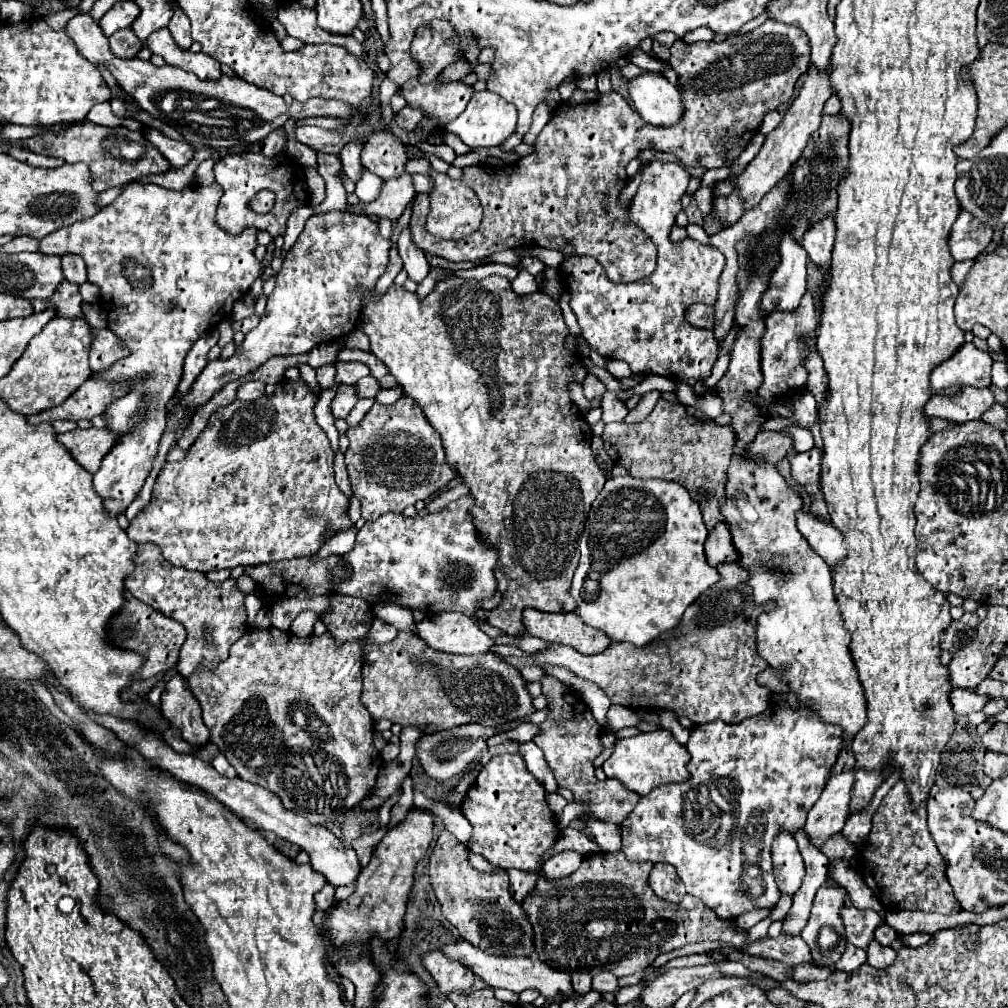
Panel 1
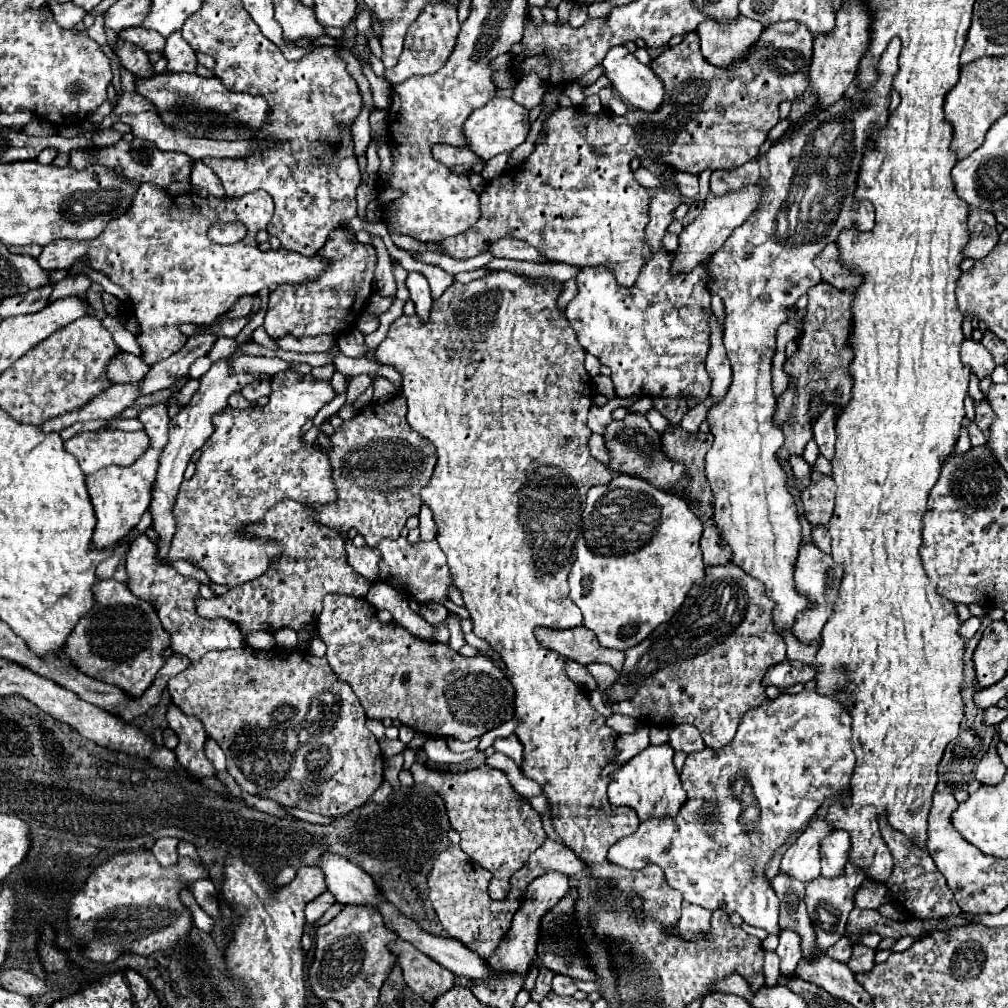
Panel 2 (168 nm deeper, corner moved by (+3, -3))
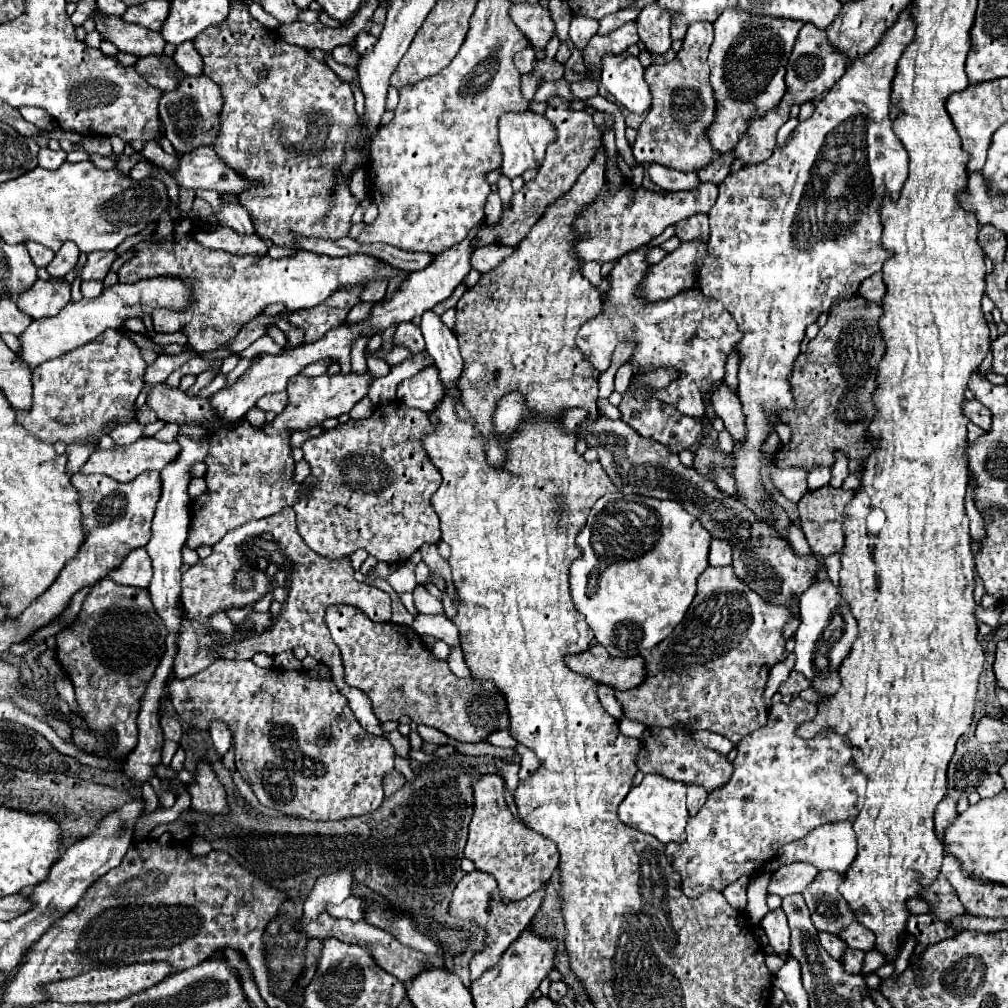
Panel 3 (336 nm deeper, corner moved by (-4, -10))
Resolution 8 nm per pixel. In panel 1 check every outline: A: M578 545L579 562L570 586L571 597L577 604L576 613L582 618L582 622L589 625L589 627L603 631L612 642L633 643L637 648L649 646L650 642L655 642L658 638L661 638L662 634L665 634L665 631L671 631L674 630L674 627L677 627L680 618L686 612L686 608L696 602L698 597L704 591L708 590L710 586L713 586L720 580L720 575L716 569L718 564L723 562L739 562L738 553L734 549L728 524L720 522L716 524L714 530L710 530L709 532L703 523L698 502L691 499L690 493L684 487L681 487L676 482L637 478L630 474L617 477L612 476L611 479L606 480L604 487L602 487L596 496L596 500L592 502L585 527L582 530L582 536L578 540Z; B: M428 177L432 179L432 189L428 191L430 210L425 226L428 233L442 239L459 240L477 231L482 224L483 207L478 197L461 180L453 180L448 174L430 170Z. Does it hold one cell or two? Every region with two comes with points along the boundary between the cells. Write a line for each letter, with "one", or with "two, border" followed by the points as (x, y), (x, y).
A: two, border (709, 532), (703, 543), (703, 553), (705, 560), (715, 568)
B: one

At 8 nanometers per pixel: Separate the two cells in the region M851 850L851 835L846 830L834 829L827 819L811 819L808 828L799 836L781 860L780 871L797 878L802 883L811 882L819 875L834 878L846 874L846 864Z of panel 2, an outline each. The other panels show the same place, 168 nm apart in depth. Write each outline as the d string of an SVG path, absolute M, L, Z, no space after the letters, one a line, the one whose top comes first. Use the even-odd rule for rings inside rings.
M811 819L808 828L799 836L781 860L780 871L797 878L802 883L811 882L821 874L822 840L834 826L827 819Z
M834 829L822 840L821 876L834 878L846 874L851 850L851 835L846 830Z

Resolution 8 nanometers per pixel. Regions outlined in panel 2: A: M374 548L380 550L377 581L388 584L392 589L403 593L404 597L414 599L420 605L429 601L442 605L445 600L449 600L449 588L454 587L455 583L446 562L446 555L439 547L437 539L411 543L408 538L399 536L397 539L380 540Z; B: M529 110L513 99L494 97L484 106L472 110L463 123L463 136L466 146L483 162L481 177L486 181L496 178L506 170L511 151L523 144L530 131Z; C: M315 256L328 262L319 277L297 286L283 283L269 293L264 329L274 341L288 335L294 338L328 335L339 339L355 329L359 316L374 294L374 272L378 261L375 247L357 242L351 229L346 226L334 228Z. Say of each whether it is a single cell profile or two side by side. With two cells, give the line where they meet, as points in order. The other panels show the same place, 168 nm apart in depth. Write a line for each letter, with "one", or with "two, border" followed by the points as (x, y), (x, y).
A: one
B: two, border (510, 151), (502, 151), (483, 162)
C: one

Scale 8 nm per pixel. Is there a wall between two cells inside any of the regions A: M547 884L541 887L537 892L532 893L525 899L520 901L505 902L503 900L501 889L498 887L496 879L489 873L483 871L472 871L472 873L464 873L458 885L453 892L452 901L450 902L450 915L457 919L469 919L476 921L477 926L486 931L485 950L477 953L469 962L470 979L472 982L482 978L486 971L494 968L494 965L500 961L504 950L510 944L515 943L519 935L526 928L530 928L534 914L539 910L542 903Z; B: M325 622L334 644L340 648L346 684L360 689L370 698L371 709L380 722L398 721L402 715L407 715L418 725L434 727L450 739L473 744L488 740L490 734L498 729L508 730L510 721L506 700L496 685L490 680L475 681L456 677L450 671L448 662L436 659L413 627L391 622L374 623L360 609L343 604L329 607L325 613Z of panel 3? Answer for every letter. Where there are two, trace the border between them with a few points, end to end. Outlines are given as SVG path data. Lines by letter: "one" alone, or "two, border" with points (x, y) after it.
A: one
B: one

